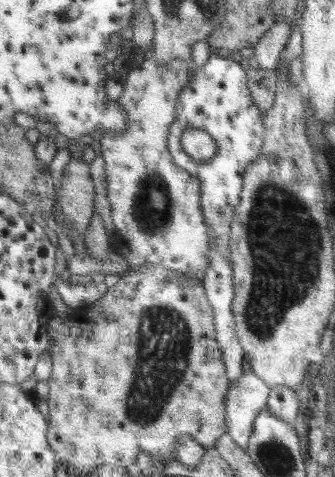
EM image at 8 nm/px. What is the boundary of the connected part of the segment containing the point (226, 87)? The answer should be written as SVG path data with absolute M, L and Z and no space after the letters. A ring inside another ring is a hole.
M212 52L206 63L196 66L188 83L179 91L176 117L169 127L167 146L174 165L196 177L201 193L200 204L204 222L208 226L208 269L201 280L207 300L213 309L216 341L222 349L229 383L240 379L247 369L245 353L239 345L231 308L234 297L232 269L230 269L230 222L240 202L242 176L249 163L260 153L264 141L263 113L255 105L247 86L247 74L240 62L222 58ZM186 128L203 129L216 142L216 155L210 160L193 160L180 145L180 136Z

